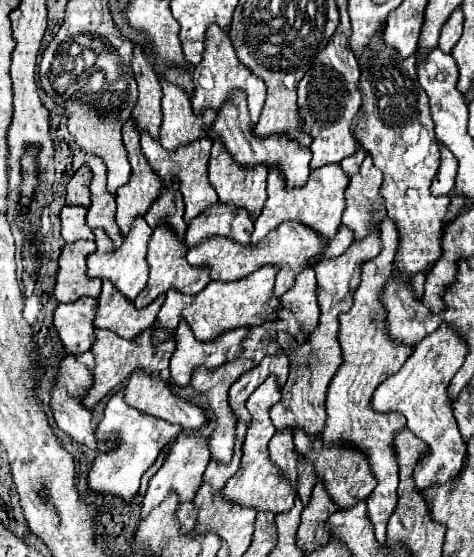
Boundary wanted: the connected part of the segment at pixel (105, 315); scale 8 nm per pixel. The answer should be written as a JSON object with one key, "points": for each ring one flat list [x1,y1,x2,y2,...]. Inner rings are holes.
{"points":[[104,279,102,293,98,297,100,307,96,313,96,327,112,329,114,333,130,339,138,335,140,331,148,329,156,321,156,315,164,299,166,299,164,295,156,297,144,309,136,309,134,303,130,303,130,299,126,301,126,297,122,297,122,293,118,293,118,289,110,281]]}

